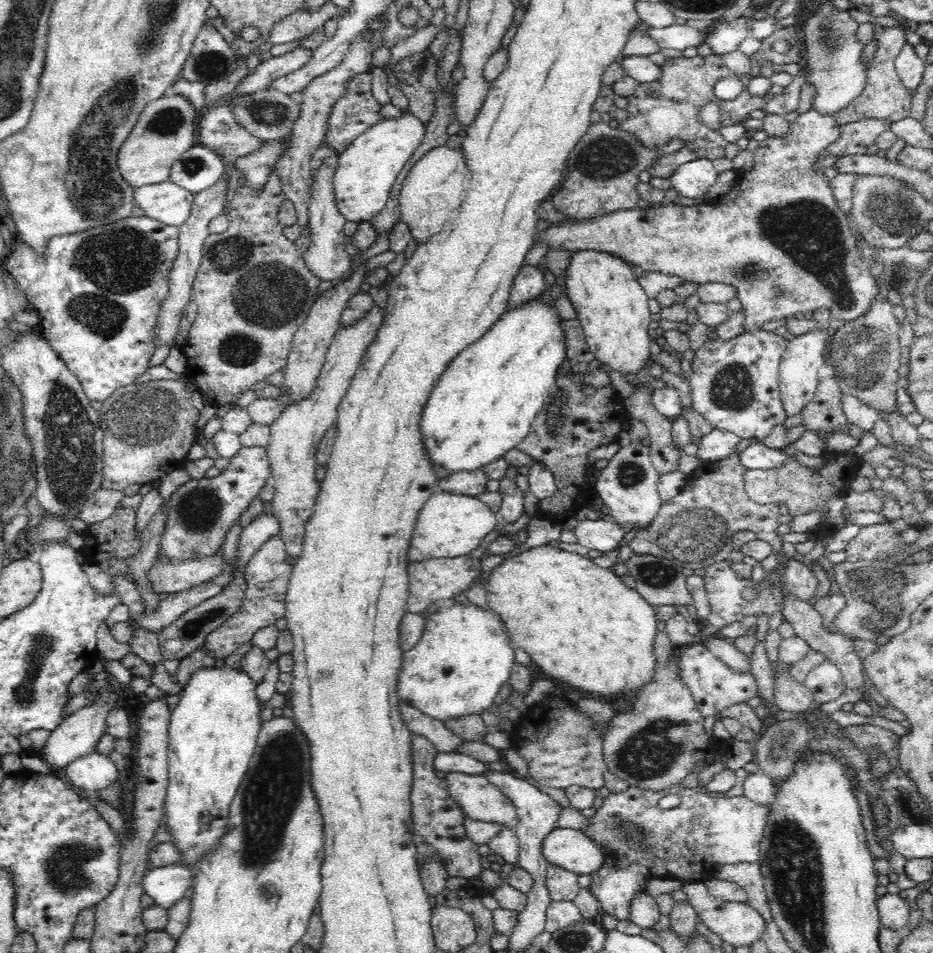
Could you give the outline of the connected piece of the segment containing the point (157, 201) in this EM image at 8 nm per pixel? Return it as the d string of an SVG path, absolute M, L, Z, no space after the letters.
M175 182L150 183L135 189L135 204L138 204L145 212L145 216L166 223L170 226L179 227L191 213L194 193L176 185Z

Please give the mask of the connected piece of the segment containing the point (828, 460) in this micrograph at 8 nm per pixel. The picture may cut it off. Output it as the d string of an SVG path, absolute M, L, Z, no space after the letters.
M826 451L820 455L823 462L816 468L806 468L796 459L796 455L790 455L790 460L782 464L780 468L772 470L747 469L744 472L745 487L747 495L754 502L761 505L788 507L790 517L809 514L814 510L821 513L821 523L816 526L817 530L828 531L824 527L824 516L826 516L826 504L832 496L842 496L849 488L850 481L857 475L858 451L832 452Z

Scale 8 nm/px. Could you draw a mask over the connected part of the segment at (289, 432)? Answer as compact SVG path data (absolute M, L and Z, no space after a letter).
M371 306L371 309L355 323L338 328L333 341L328 347L325 363L320 371L315 388L312 388L312 392L310 392L310 396L300 400L300 402L296 402L296 404L286 406L282 414L271 424L271 437L265 449L271 464L270 478L272 478L275 486L275 497L272 500L272 515L276 517L276 522L280 523L278 536L285 542L288 558L300 559L303 554L306 526L313 516L316 500L320 493L321 483L317 482L316 474L314 473L317 465L317 444L320 442L322 435L337 421L339 404L348 392L354 373L358 370L368 347L376 338L382 322L384 322L384 314L386 314L384 308Z

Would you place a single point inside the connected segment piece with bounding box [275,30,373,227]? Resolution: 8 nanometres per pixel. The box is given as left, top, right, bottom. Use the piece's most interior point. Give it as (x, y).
(310, 130)

